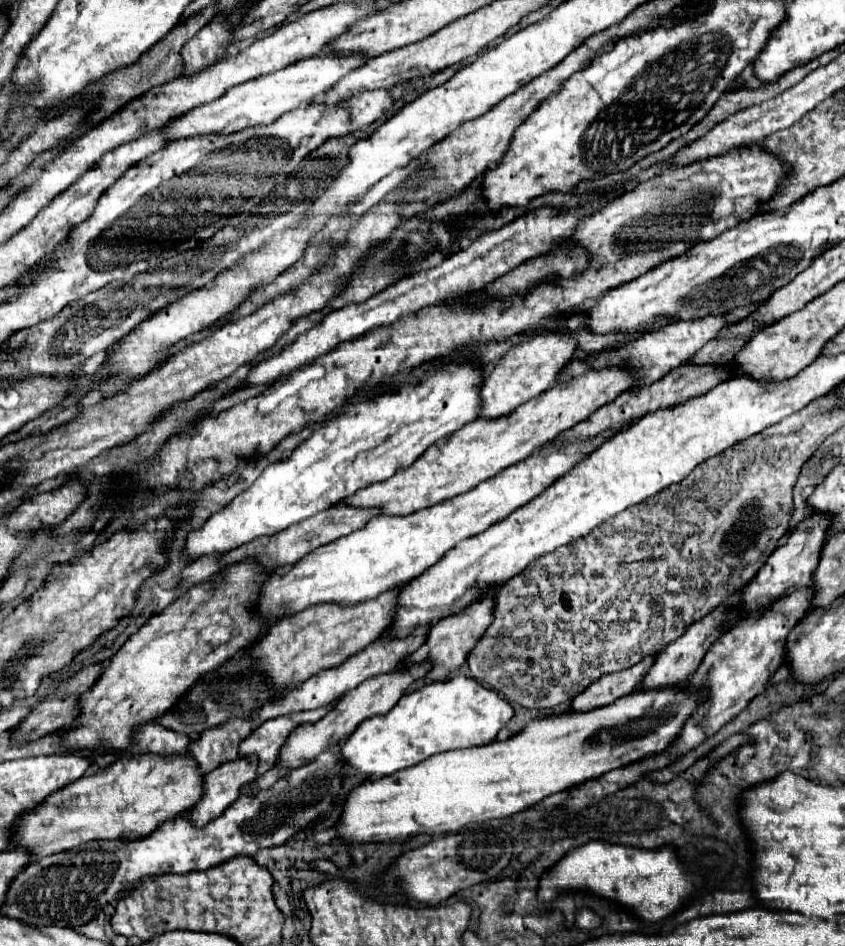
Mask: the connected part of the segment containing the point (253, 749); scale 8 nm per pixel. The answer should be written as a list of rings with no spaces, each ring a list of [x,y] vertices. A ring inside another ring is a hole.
[[[324,706],[318,710],[306,710],[302,714],[286,714],[286,718],[274,718],[270,722],[264,722],[258,730],[254,730],[254,734],[250,734],[250,738],[240,742],[240,756],[250,756],[256,754],[258,756],[258,774],[266,772],[270,766],[274,766],[278,752],[282,748],[282,744],[286,742],[290,730],[294,730],[296,726],[304,724],[304,722],[316,722],[320,720],[324,714],[328,714],[328,710],[332,710],[332,706]]]

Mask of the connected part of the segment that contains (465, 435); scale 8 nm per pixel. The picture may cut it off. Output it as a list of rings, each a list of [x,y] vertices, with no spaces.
[[[602,370],[602,374],[586,374],[586,378],[578,378],[578,382],[556,382],[542,393],[542,398],[526,402],[526,406],[520,406],[510,418],[496,418],[494,422],[474,420],[462,426],[454,434],[442,438],[442,442],[434,442],[414,466],[396,470],[386,482],[376,482],[366,490],[358,490],[354,498],[346,498],[346,502],[340,504],[350,508],[374,508],[384,516],[408,516],[440,504],[528,458],[538,446],[552,442],[562,430],[576,426],[606,402],[612,402],[626,386],[630,386],[630,374],[626,374],[626,370]]]

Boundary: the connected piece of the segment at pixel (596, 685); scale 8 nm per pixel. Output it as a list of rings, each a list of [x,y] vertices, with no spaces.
[[[644,658],[638,666],[632,666],[630,670],[614,672],[614,674],[602,674],[598,680],[594,680],[582,694],[578,694],[566,712],[578,712],[578,710],[594,710],[606,704],[616,702],[622,696],[628,696],[634,692],[640,684],[646,672],[650,670],[654,658]]]

